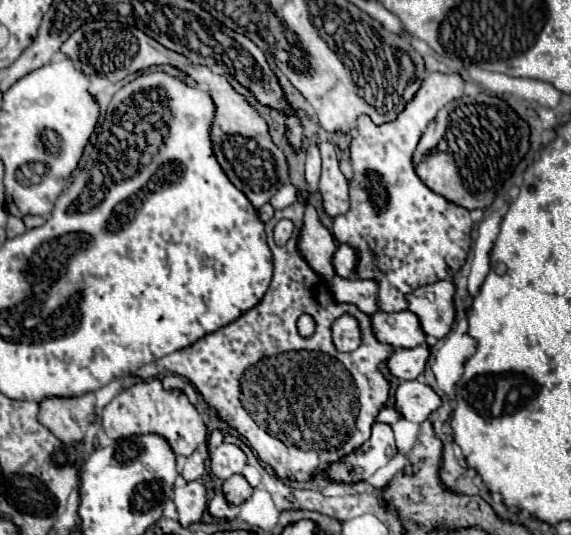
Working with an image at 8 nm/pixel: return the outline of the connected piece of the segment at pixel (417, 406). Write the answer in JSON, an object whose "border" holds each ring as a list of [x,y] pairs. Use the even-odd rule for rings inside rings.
{"border":[[[409,380],[399,384],[395,404],[403,414],[403,418],[421,424],[441,406],[441,398],[437,392],[433,392],[431,386],[419,380]]]}

